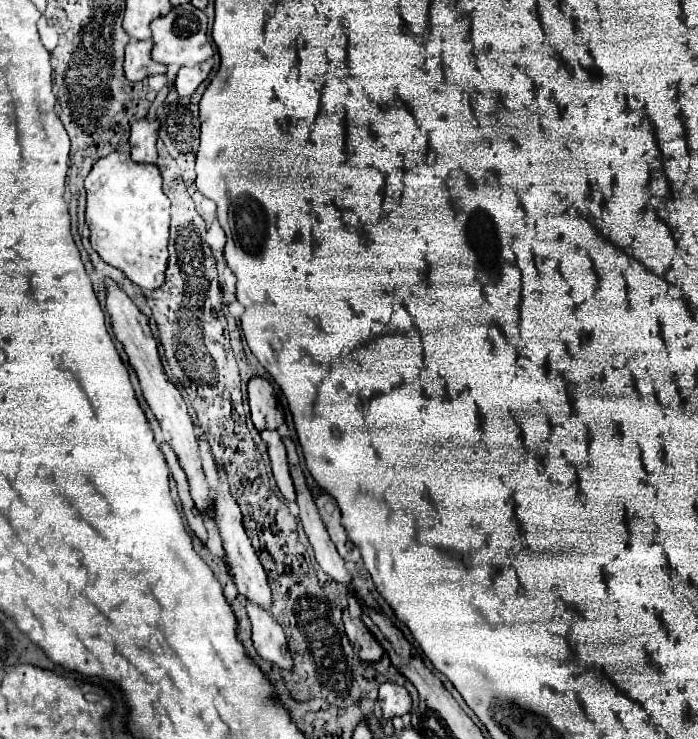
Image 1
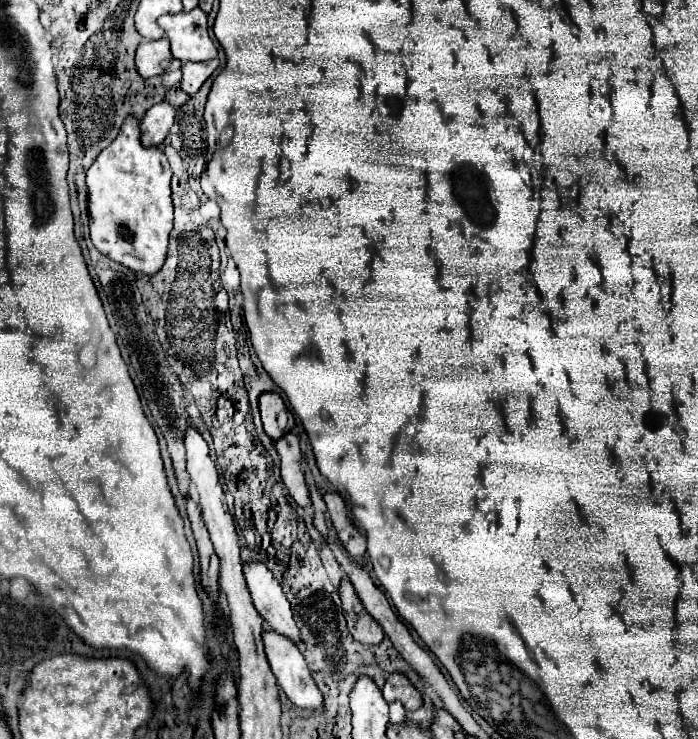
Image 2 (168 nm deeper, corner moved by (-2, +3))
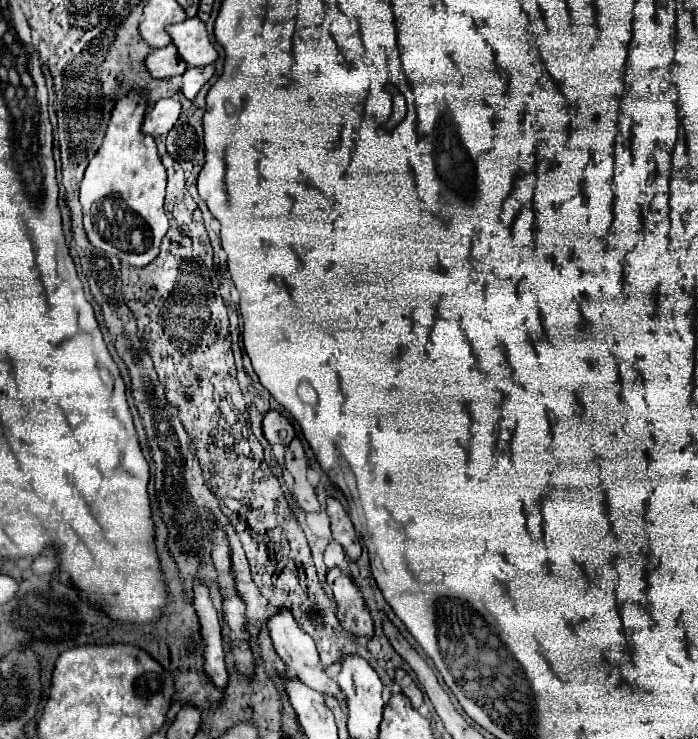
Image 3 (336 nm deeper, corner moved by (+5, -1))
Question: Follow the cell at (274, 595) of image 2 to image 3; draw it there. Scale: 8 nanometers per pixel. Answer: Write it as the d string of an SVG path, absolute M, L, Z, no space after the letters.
M278 609L278 613L276 615L272 615L270 619L268 619L268 631L270 631L270 637L272 637L272 643L274 643L274 649L276 649L276 653L280 655L280 659L300 677L300 681L302 683L306 683L308 687L312 687L312 689L316 689L316 691L320 691L320 693L328 693L328 695L334 695L336 699L338 699L338 703L342 705L342 709L344 709L344 693L340 691L340 687L338 687L338 683L336 681L332 681L326 673L324 673L324 669L320 667L320 661L318 661L318 651L316 651L316 645L314 645L314 641L296 625L296 621L294 621L294 617L292 617L292 613L288 611L288 609Z

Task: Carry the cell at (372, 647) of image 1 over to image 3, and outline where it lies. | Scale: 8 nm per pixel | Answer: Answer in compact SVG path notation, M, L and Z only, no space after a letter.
M338 567L328 571L328 585L332 587L336 599L336 617L340 625L352 633L354 637L374 637L374 625L368 609L364 607L364 599L360 589L346 577Z

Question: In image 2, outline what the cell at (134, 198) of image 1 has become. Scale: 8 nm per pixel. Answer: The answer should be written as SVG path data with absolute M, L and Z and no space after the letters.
M161 101L153 105L145 117L139 121L133 115L125 119L119 135L115 141L105 147L95 163L87 171L87 201L89 201L89 229L91 229L91 241L93 245L107 257L111 257L117 263L123 263L125 267L131 267L133 271L153 275L161 269L167 255L167 239L173 229L173 205L171 205L171 167L165 157L165 153L159 147L149 145L161 145L167 137L169 129L175 121L175 109Z

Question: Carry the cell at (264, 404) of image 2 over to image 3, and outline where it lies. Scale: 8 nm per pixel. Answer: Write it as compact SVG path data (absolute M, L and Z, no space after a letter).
M266 411L264 419L262 419L262 431L264 437L268 439L268 443L282 443L288 445L294 439L294 427L292 423L280 415L278 411Z

